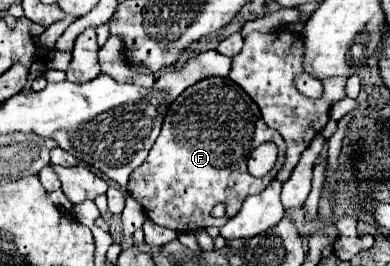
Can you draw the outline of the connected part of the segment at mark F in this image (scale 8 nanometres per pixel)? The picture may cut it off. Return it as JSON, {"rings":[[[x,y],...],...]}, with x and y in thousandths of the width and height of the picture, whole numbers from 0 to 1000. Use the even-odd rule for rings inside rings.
{"rings":[[[536,286],[536,293],[521,293],[505,316],[485,323],[433,398],[413,504],[397,526],[397,549],[387,556],[367,624],[356,624],[356,639],[346,639],[346,654],[336,654],[326,714],[372,782],[377,820],[408,850],[423,850],[433,865],[469,872],[469,880],[500,872],[515,857],[536,857],[536,850],[562,857],[613,797],[613,782],[633,737],[674,722],[679,699],[690,699],[705,677],[726,609],[731,609],[731,526],[674,459],[659,391],[623,346],[618,323],[608,323],[587,293]],[[674,534],[710,541],[715,594],[710,594],[705,632],[690,654],[679,654],[674,669],[649,669],[633,647],[633,594],[638,594],[644,564],[654,564]],[[551,767],[577,767],[582,797],[572,820],[541,812],[541,789]]]}

